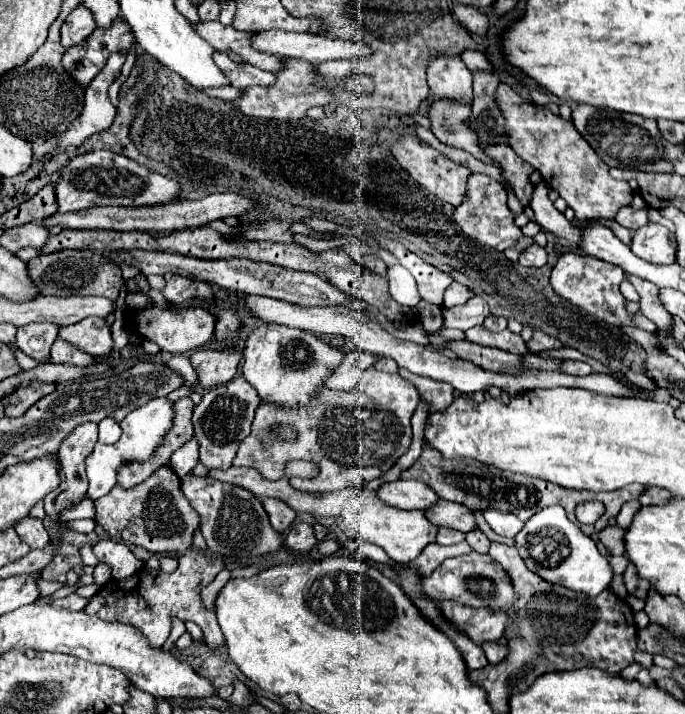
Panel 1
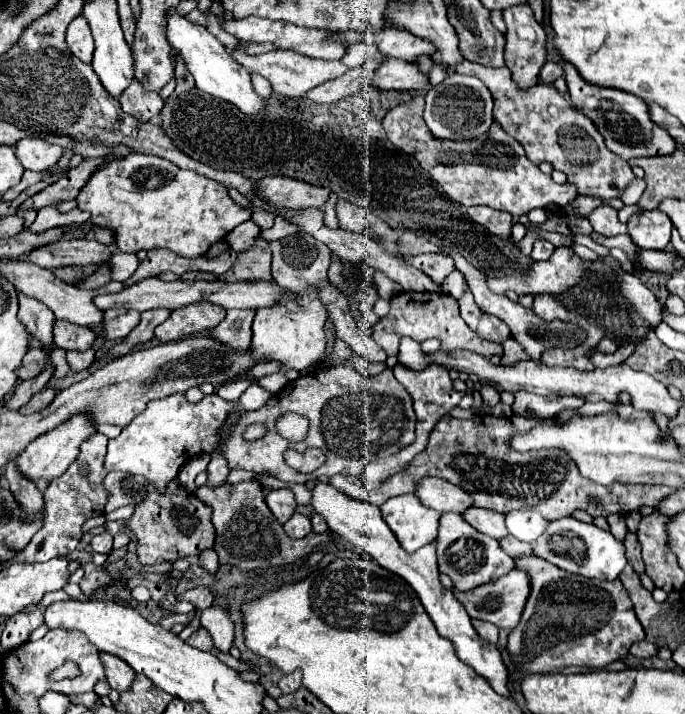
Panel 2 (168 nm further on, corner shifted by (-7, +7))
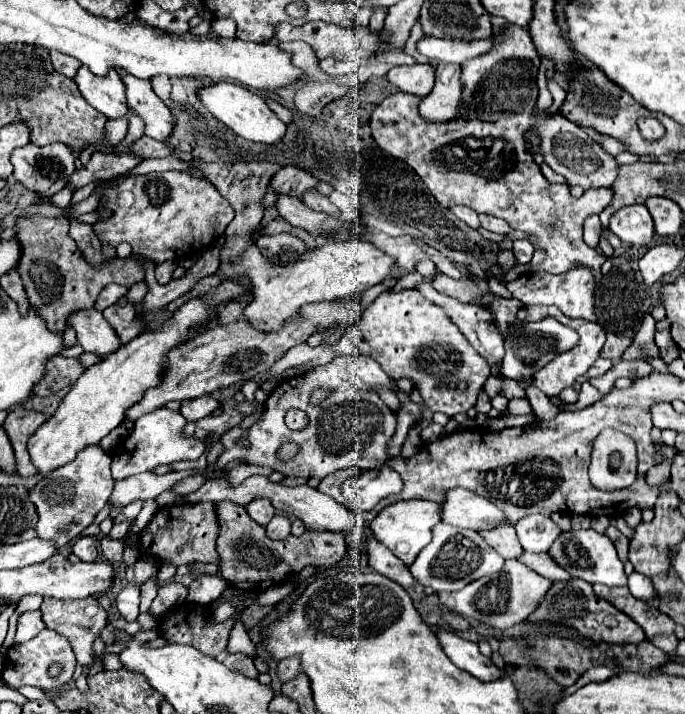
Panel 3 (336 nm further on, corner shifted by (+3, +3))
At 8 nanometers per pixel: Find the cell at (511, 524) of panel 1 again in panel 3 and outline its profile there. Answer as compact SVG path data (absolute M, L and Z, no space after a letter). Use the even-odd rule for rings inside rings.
M541 514L525 516L515 524L517 538L527 552L547 552L551 542L561 534L559 526Z

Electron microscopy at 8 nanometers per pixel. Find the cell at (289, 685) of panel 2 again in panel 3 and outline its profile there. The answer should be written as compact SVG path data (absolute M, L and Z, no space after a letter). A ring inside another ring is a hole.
M297 658L281 660L281 662L277 664L277 678L279 678L281 682L289 682L289 680L293 680L293 678L299 674L299 670L301 670L301 664L299 664Z

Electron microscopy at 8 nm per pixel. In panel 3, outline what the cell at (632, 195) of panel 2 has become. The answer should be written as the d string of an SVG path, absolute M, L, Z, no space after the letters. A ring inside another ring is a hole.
M509 24L495 30L493 38L495 42L489 52L461 66L461 100L465 106L455 122L425 122L417 114L421 98L397 92L387 96L371 114L373 138L387 154L407 162L443 208L463 204L479 214L499 216L515 230L531 232L537 238L531 242L547 252L545 262L533 270L561 274L579 262L591 266L599 280L605 256L585 244L583 227L591 214L599 214L609 206L613 190L585 190L581 198L573 198L567 184L551 184L545 180L521 138L531 126L531 114L537 102L535 78L541 64L539 54L523 26Z

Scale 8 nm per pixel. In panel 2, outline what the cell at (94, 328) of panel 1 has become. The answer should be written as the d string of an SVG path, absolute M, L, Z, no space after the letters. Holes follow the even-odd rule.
M111 308L105 312L107 322L103 324L103 338L105 340L121 340L127 338L129 332L139 324L139 312L125 310L125 308Z

